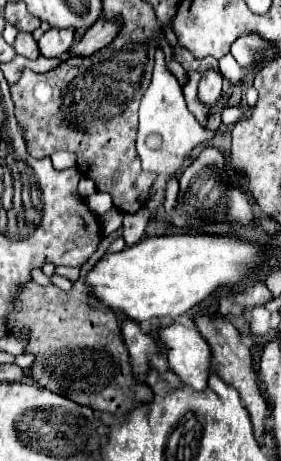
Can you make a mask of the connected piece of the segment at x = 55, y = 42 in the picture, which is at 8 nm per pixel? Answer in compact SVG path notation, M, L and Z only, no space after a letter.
M63 28L63 30L47 30L41 40L39 40L39 50L45 58L55 58L67 52L67 48L73 42L73 30L71 28Z

